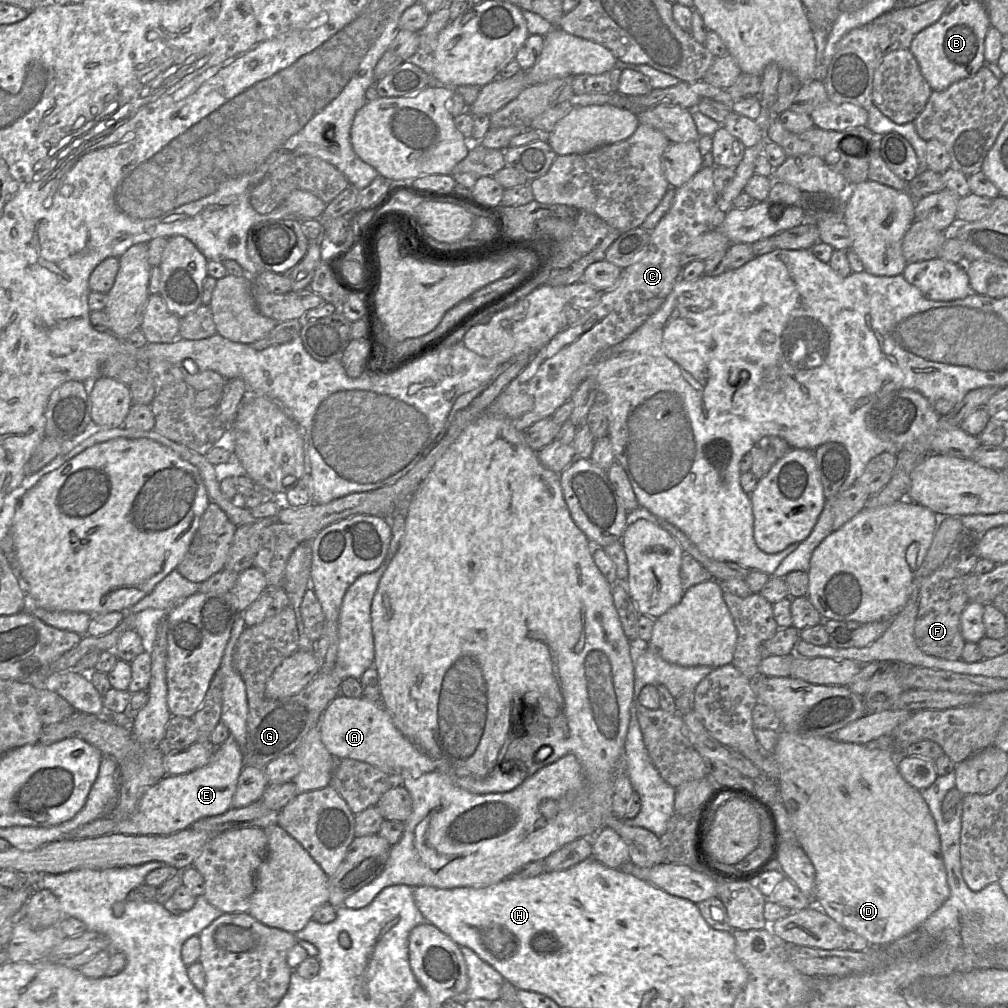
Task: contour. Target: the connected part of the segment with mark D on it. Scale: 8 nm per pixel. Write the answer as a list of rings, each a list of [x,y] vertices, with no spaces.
[[[782,729],[772,756],[779,766],[777,781],[781,802],[791,820],[798,844],[815,867],[814,903],[845,931],[852,931],[863,937],[871,947],[882,947],[900,939],[918,928],[930,915],[937,911],[950,897],[947,874],[943,862],[940,837],[935,820],[919,790],[904,780],[898,770],[896,759],[883,750],[871,745],[846,743],[831,736],[802,736]]]

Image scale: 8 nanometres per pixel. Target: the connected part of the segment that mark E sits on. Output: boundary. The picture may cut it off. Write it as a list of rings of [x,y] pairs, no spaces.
[[[230,735],[217,746],[211,762],[201,768],[181,775],[166,775],[143,794],[137,810],[128,818],[105,817],[81,825],[63,840],[81,840],[111,834],[171,835],[189,828],[195,821],[218,816],[232,808],[239,775],[244,767],[243,754]]]

